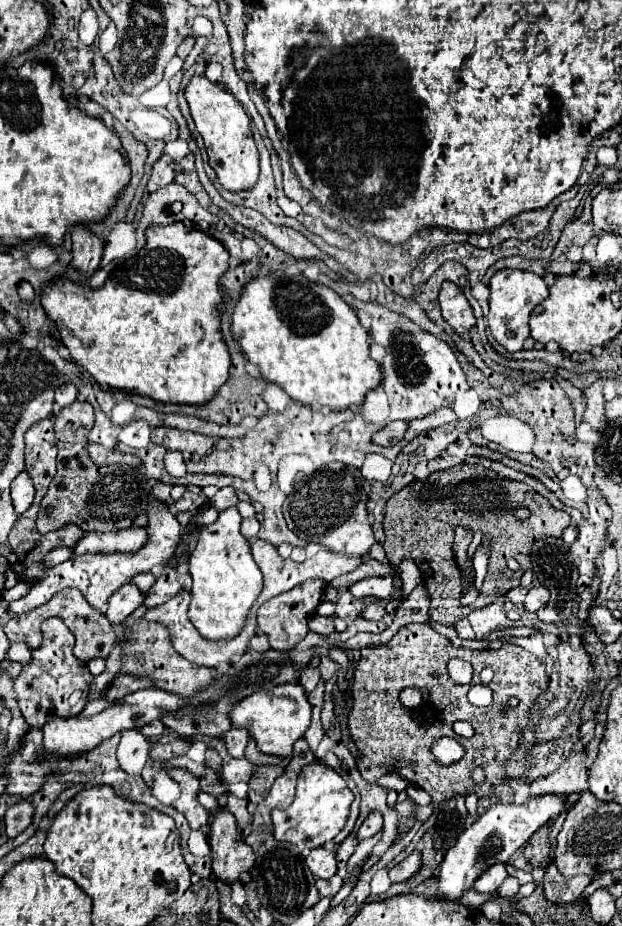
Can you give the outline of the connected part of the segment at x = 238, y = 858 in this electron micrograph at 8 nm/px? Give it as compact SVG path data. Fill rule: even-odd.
M218 809L218 813L214 813L214 823L210 825L210 849L212 871L228 885L242 881L242 873L250 873L254 867L256 853L244 843L230 811Z

